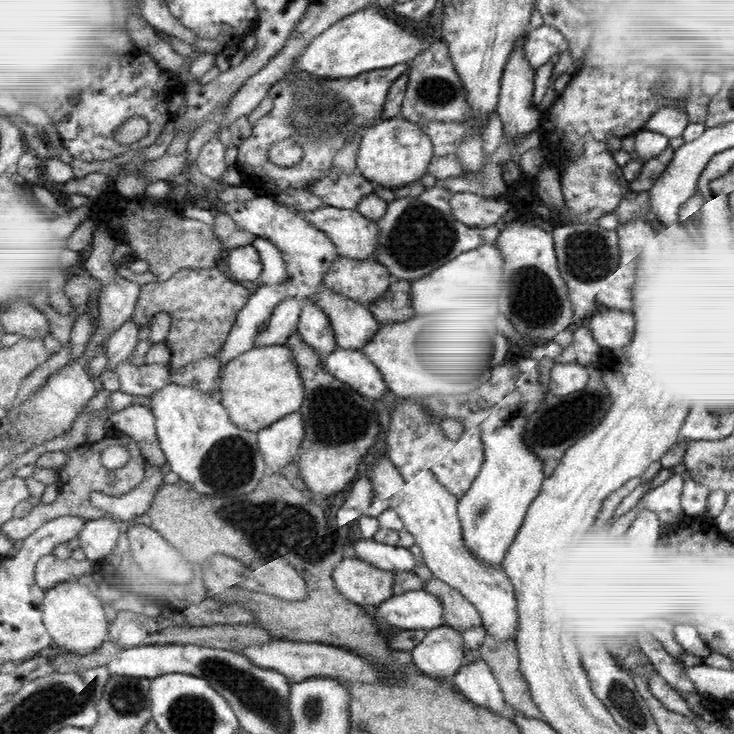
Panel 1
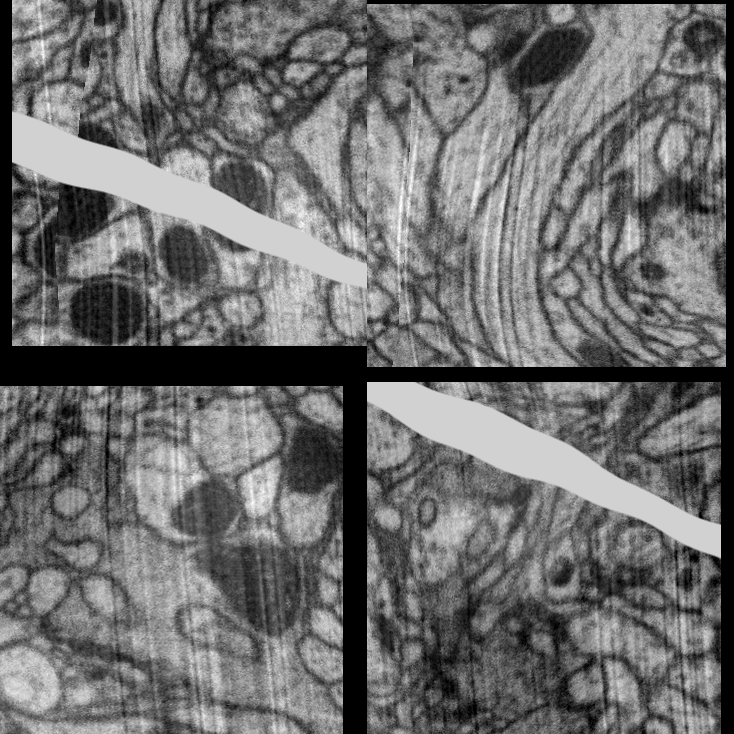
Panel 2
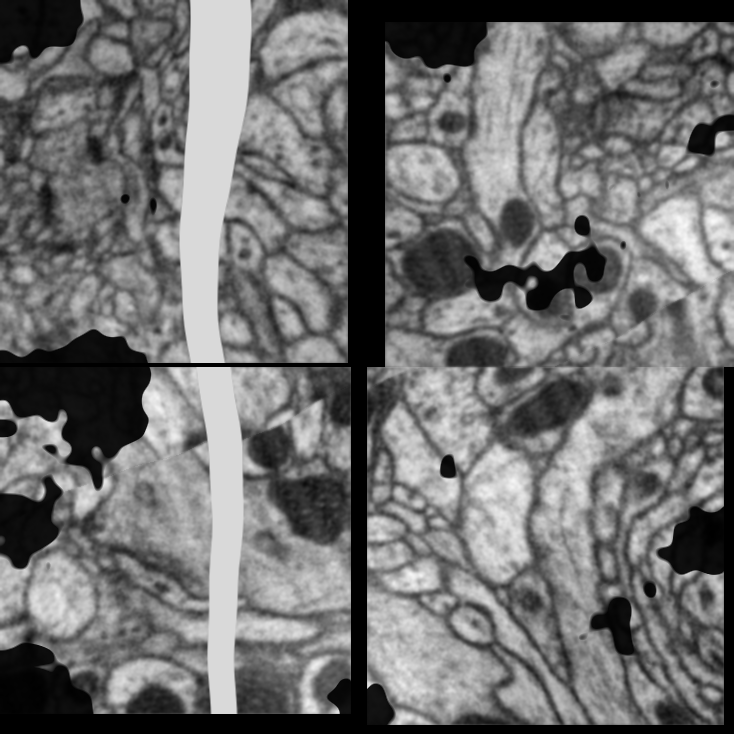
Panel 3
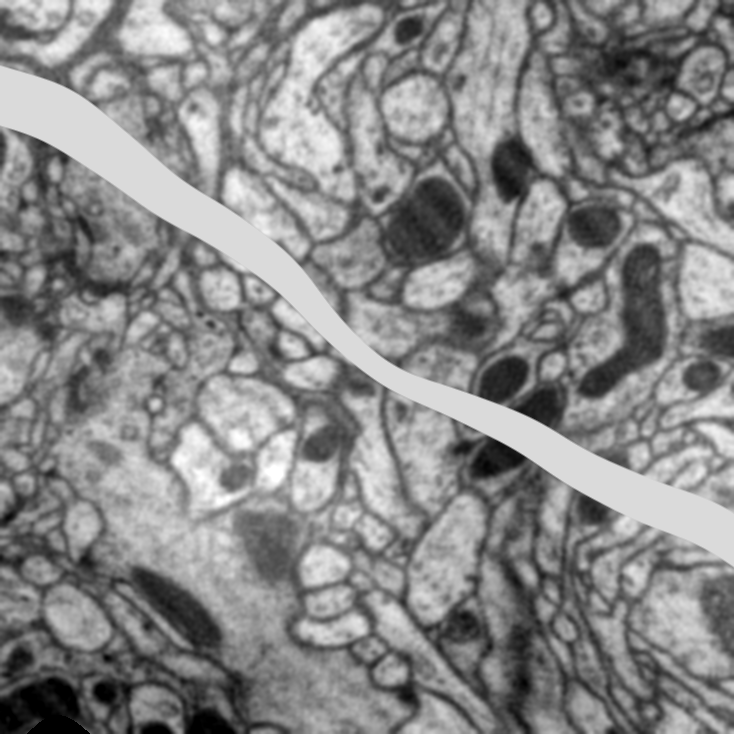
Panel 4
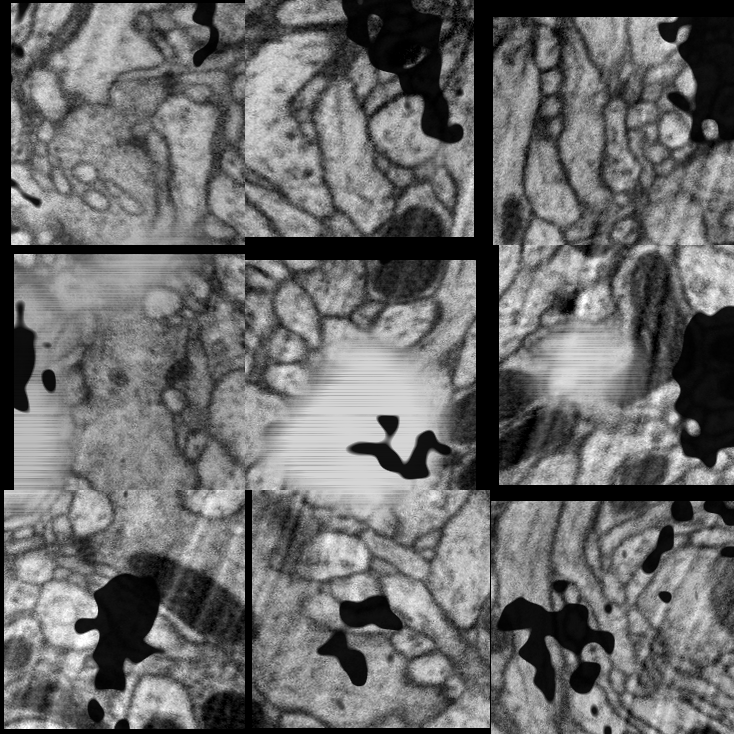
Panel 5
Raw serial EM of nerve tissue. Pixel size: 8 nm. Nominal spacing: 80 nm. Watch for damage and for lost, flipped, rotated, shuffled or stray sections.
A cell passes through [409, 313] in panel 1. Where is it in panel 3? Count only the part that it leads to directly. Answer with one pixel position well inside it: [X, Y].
[409, 316]

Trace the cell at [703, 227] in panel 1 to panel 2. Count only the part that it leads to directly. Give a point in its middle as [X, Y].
[351, 237]

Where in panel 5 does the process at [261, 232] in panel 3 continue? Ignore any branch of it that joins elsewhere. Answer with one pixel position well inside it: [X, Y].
[240, 208]

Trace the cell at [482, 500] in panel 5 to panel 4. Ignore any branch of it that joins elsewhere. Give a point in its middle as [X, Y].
[444, 565]

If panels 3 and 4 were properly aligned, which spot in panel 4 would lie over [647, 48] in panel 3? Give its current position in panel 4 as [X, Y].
[653, 0]

